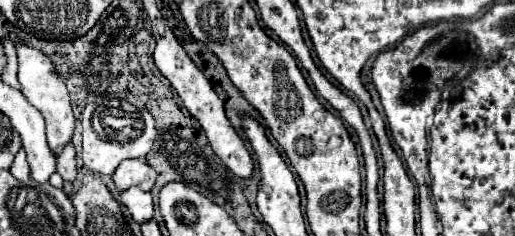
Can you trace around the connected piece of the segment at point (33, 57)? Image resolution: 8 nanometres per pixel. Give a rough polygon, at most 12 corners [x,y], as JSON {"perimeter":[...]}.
{"perimeter":[[17,47],[21,93],[43,115],[55,155],[71,141],[75,117],[53,63]]}

